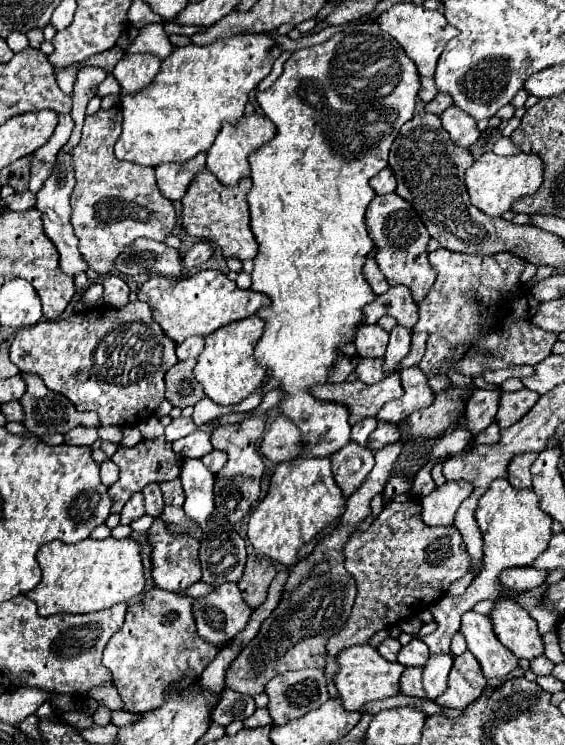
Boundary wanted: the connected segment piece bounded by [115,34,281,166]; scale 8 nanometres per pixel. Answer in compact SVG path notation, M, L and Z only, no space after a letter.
M237 34L219 38L207 46L187 44L175 48L163 62L161 70L145 90L137 94L121 94L123 132L115 144L117 160L129 160L141 166L155 166L161 162L187 162L199 152L207 152L223 122L235 124L245 114L249 92L271 72L275 58L281 54L273 38L263 34Z

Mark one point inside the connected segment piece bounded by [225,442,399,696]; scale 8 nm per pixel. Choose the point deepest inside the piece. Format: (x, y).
(294, 636)

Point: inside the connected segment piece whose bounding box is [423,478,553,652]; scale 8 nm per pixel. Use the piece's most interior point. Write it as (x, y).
(515, 530)

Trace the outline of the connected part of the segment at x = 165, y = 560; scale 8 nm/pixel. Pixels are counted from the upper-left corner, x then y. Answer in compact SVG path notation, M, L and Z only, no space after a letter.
M159 516L159 518L155 518L153 526L147 530L147 542L151 546L151 564L153 564L151 576L159 588L177 592L177 590L189 588L191 584L201 580L201 564L199 564L199 556L197 556L199 542L191 534L169 532L167 524Z

